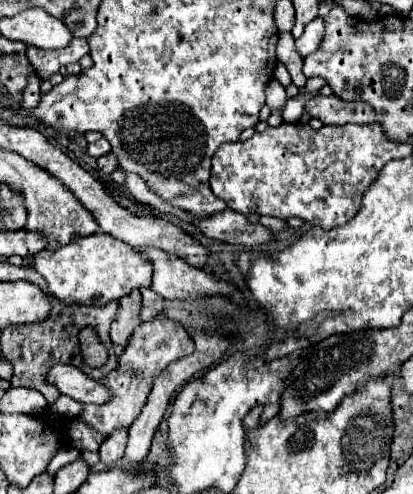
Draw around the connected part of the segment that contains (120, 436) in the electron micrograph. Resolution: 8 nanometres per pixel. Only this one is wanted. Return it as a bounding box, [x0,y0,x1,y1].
[99,428,129,466]

